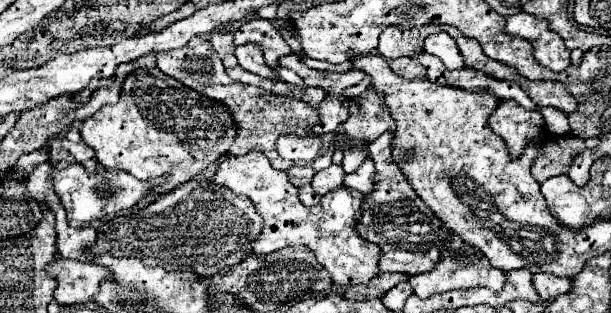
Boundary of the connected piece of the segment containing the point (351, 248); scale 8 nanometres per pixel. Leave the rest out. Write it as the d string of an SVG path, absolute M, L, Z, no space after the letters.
M261 151L227 157L219 165L213 181L227 185L237 195L247 195L255 205L257 213L263 217L263 231L259 239L251 243L249 255L245 257L269 255L277 249L295 247L297 243L301 243L315 253L317 261L331 273L331 279L337 285L349 287L365 283L379 273L377 257L381 257L381 249L357 237L357 217L361 217L363 201L363 195L359 191L339 187L335 191L329 191L319 205L305 207L297 197L297 187L289 183L287 173L273 169L269 159Z

